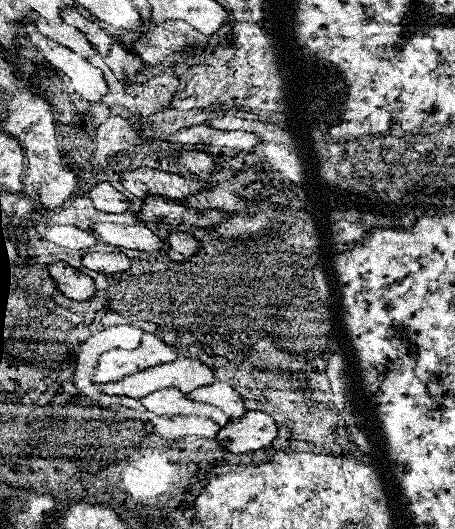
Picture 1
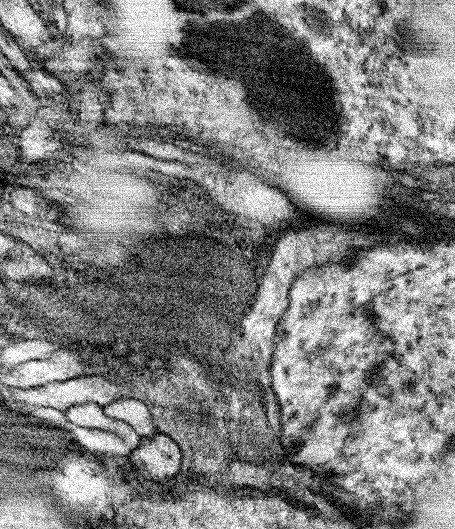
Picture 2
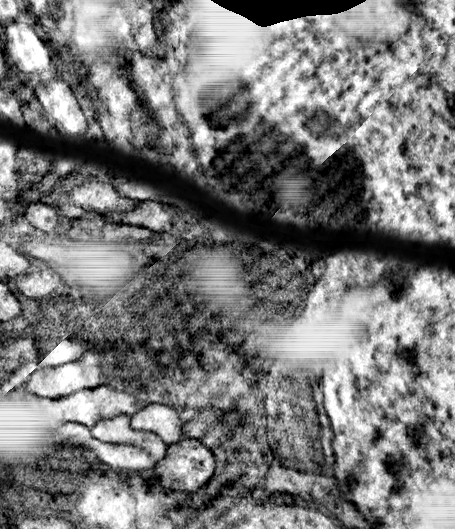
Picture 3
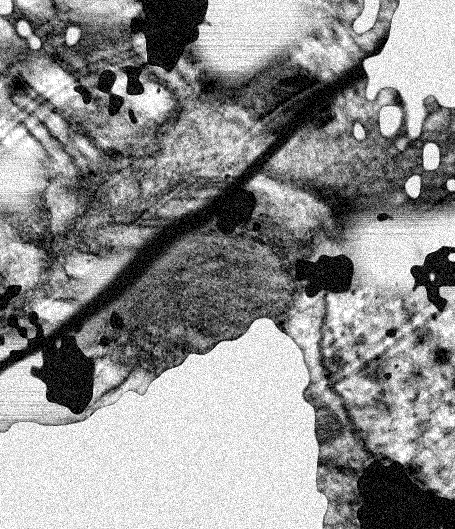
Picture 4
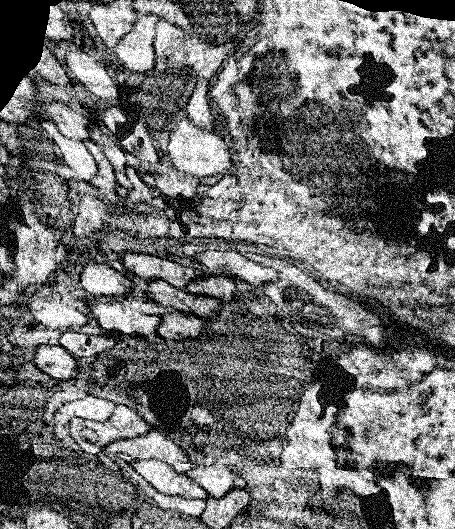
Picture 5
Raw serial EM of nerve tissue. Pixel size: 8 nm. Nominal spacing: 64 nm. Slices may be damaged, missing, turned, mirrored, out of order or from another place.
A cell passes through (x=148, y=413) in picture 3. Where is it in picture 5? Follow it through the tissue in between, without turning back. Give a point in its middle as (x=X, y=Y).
(x=215, y=477)

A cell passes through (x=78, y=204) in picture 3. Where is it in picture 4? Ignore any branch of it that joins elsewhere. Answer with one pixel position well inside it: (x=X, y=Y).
(x=114, y=239)

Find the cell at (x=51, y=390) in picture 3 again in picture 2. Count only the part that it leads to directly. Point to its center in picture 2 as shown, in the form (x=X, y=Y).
(x=61, y=367)

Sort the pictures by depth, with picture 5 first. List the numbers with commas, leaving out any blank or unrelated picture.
5, 4, 1, 2, 3

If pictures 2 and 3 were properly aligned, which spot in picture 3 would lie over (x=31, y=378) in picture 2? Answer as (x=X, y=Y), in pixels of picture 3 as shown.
(x=62, y=386)

